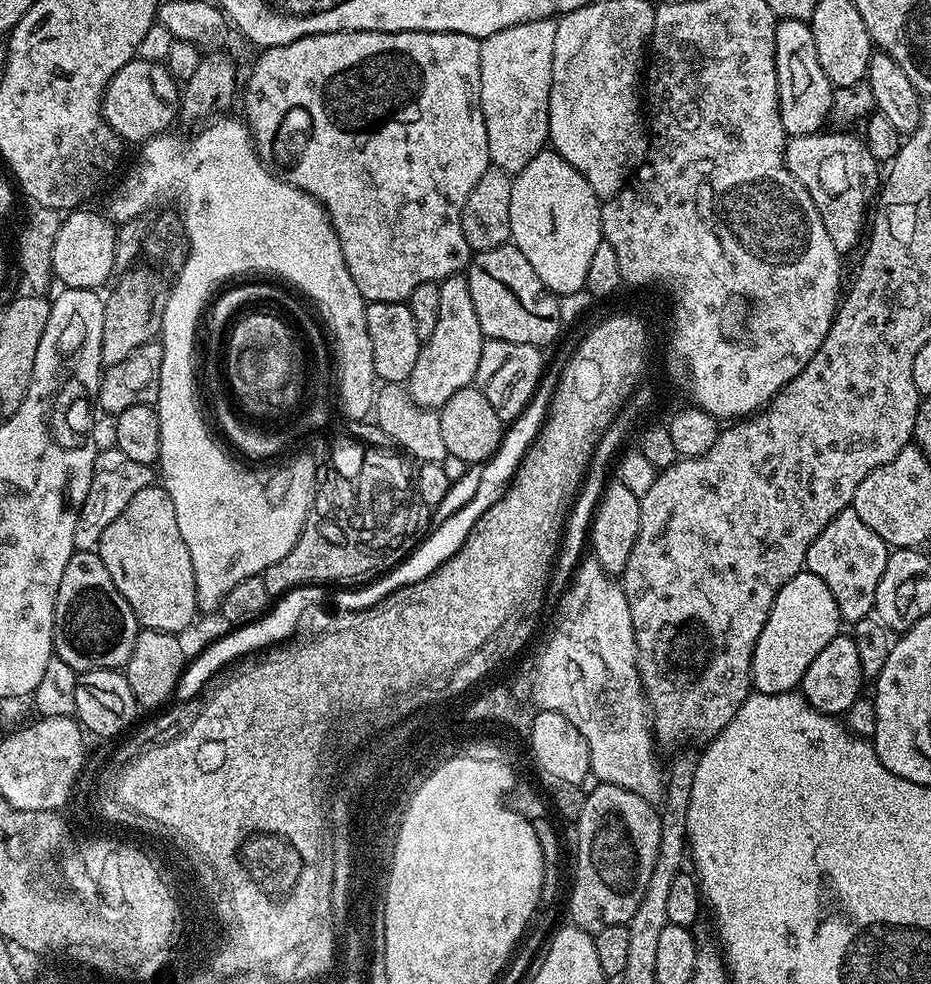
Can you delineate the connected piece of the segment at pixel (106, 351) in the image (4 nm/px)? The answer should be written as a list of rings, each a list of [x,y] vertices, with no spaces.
[[[133,266],[115,281],[116,289],[107,293],[102,318],[102,358],[104,368],[122,362],[143,344],[153,343],[160,335],[162,314],[168,301],[169,285],[156,272],[148,268]]]

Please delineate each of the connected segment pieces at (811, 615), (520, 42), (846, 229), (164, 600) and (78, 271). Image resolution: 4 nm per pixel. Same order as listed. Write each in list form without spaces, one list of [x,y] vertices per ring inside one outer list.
[[[801,570],[778,590],[774,598],[774,606],[770,606],[770,614],[766,618],[766,626],[762,626],[762,634],[758,634],[758,642],[754,646],[752,655],[752,687],[762,694],[782,694],[799,689],[810,662],[818,658],[818,654],[826,647],[834,637],[841,635],[842,619],[840,616],[838,602],[834,594],[830,592],[830,586],[817,576],[807,570]]]
[[[555,19],[531,20],[498,34],[490,34],[480,40],[480,69],[482,86],[480,101],[486,122],[488,158],[493,168],[515,174],[530,162],[539,152],[545,151],[548,140],[548,127],[552,124],[552,71],[558,68],[558,24]]]
[[[848,130],[828,131],[788,136],[784,165],[802,186],[806,186],[810,198],[814,198],[814,206],[818,206],[818,214],[822,214],[822,226],[826,226],[830,242],[834,242],[841,254],[848,254],[861,247],[870,209],[882,187],[882,168],[859,135],[851,136]]]
[[[164,487],[138,490],[138,494],[134,494],[133,500],[126,505],[126,510],[122,510],[122,514],[106,526],[98,551],[102,562],[106,562],[106,570],[110,570],[110,578],[114,578],[114,586],[118,586],[122,598],[130,602],[130,610],[134,610],[141,628],[180,634],[183,628],[191,626],[192,619],[198,616],[194,562],[190,562],[190,550],[186,550],[186,542],[182,542],[182,534],[178,531],[174,502]]]
[[[72,210],[64,216],[54,238],[52,275],[68,290],[100,290],[115,273],[114,244],[117,225],[103,211]]]

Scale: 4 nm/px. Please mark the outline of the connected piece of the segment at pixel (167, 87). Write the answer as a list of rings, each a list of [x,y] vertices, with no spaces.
[[[137,58],[126,62],[126,66],[122,66],[114,78],[110,78],[104,91],[102,111],[106,122],[120,135],[121,140],[140,146],[145,140],[165,135],[171,129],[168,127],[172,119],[176,120],[181,111],[181,91],[181,85],[167,63]]]

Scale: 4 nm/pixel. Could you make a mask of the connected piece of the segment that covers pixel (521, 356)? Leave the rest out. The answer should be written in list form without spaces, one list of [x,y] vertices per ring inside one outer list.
[[[485,339],[482,358],[478,358],[474,384],[482,390],[482,394],[486,394],[490,406],[494,406],[500,420],[505,422],[515,420],[530,402],[546,363],[546,356],[540,352],[543,351],[535,344]]]

